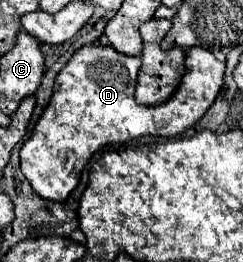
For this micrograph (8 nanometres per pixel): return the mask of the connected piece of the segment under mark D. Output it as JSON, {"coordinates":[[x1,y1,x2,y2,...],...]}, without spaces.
{"coordinates":[[98,43,78,49,72,55,72,59,64,65,64,69,56,77,54,95,52,95,48,107,44,109,42,117,38,119,32,137,20,149,22,173,40,197,50,199,50,201,68,199,68,195,76,189,76,185,80,181,80,173,82,173,84,165,90,161,90,157,98,149,102,149,106,145,128,143,128,141,144,137,144,135,176,137,176,135,184,133,208,111,208,107,214,103,214,99,218,97,218,91,222,89,222,83,224,83,222,81,224,79,224,63,218,61,212,55,212,51,208,51,208,49,190,47,186,53,186,73,184,73,178,89,174,91,174,95,162,105,144,107,134,101,134,83,136,83,138,67,140,67,138,55,122,55,122,53,114,51,114,47,98,45]]}

